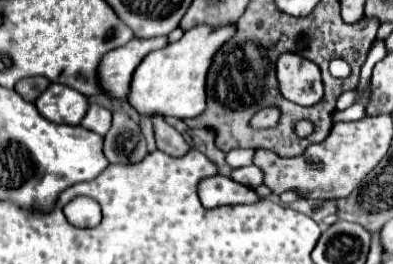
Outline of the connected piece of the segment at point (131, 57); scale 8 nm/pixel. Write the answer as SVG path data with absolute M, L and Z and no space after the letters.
M160 36L160 38L148 38L148 40L134 38L128 44L110 50L108 56L100 60L100 66L96 72L102 92L114 98L124 98L128 94L132 72L142 62L142 58L148 52L164 48L164 46L166 46L166 38Z

